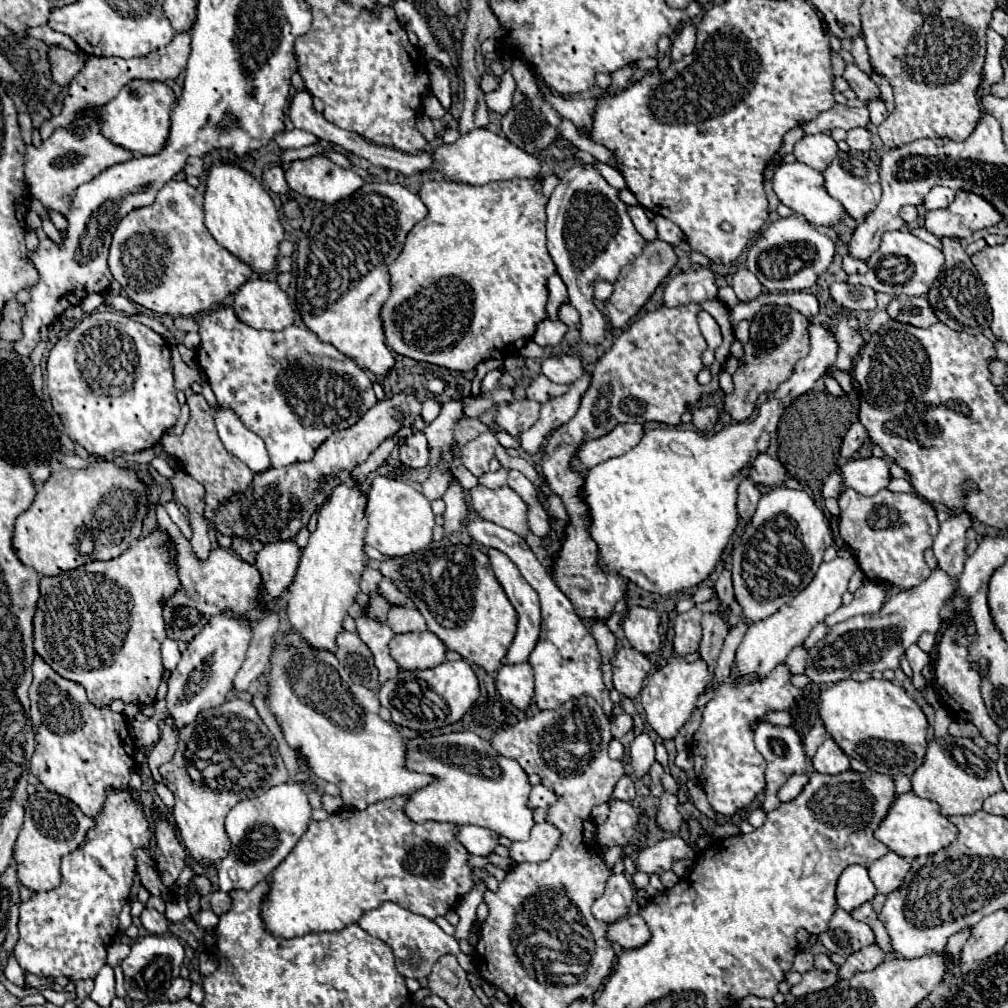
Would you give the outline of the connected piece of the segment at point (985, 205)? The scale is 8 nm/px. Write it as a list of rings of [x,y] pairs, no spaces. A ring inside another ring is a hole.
[[[959,189],[955,201],[949,207],[937,209],[937,211],[929,211],[925,215],[925,229],[929,233],[933,233],[935,237],[957,237],[957,239],[965,239],[965,237],[971,237],[973,231],[979,231],[979,229],[997,225],[1003,219],[1005,217],[997,211],[997,207],[993,203],[989,203],[985,197],[981,197],[981,195],[973,193],[973,191]]]

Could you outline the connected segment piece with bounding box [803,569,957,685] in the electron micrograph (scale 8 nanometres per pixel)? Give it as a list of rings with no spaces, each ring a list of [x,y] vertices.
[[[935,569],[931,577],[923,581],[921,585],[893,593],[883,603],[879,613],[855,615],[847,621],[837,623],[815,647],[809,649],[809,667],[805,667],[803,673],[811,679],[811,683],[831,685],[831,683],[849,679],[853,671],[873,673],[873,671],[897,669],[899,655],[907,647],[917,643],[921,633],[939,631],[939,625],[941,625],[939,611],[943,609],[943,603],[947,603],[947,599],[953,595],[955,583],[957,579],[951,579],[943,571]]]

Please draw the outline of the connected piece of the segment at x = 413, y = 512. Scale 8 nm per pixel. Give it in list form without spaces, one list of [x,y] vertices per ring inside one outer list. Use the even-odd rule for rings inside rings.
[[[377,475],[367,491],[367,535],[365,543],[381,551],[385,557],[405,557],[419,549],[427,549],[431,543],[431,533],[435,527],[435,515],[429,501],[417,493],[413,487],[399,479]]]

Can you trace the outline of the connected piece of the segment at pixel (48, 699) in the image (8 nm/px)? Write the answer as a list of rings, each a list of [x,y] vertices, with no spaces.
[[[35,657],[33,663],[29,699],[35,731],[35,753],[29,773],[33,773],[49,791],[71,799],[87,817],[95,817],[101,811],[109,787],[129,785],[129,775],[135,765],[135,745],[129,737],[125,717],[109,707],[91,707],[87,695],[83,695],[83,687],[59,677],[39,657]]]

